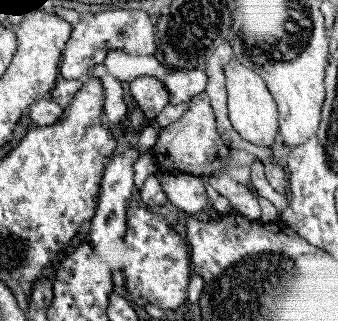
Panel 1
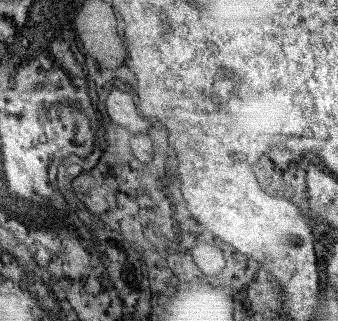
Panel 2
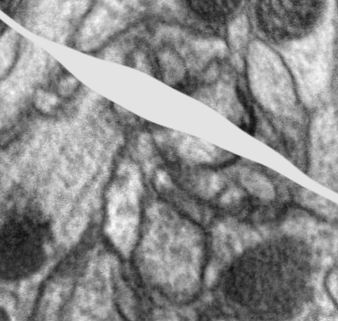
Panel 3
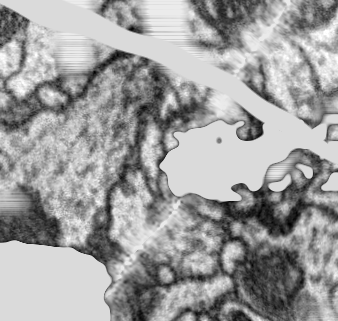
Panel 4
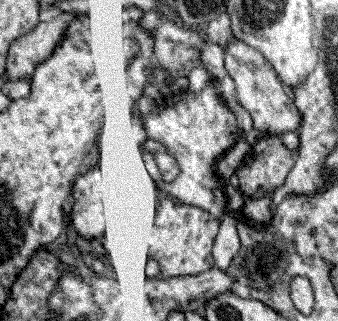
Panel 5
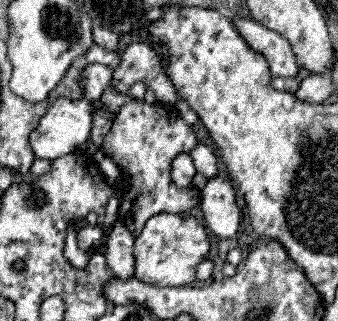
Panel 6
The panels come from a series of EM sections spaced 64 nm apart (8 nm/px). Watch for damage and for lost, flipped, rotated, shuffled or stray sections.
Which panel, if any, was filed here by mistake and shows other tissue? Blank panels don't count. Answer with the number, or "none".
2

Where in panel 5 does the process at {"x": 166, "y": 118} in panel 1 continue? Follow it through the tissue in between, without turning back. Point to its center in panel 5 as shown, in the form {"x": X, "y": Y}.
{"x": 199, "y": 79}

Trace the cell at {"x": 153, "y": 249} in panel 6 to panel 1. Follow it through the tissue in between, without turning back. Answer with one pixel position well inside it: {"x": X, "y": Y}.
{"x": 157, "y": 264}

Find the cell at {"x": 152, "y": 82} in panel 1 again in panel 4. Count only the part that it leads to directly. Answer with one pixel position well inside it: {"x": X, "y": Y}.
{"x": 169, "y": 106}

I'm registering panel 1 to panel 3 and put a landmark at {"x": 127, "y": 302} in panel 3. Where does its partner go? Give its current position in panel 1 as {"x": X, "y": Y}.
{"x": 113, "y": 306}

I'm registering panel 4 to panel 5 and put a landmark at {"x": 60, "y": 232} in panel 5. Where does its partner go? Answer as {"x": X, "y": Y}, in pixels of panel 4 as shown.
{"x": 96, "y": 239}

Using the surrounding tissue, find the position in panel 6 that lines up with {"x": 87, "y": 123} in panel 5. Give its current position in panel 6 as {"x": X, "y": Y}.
{"x": 221, "y": 124}

